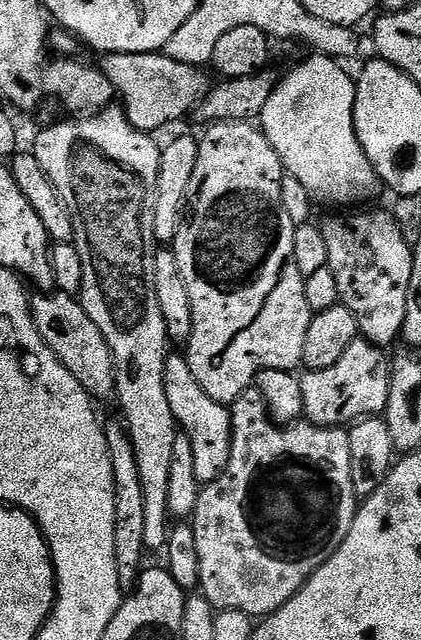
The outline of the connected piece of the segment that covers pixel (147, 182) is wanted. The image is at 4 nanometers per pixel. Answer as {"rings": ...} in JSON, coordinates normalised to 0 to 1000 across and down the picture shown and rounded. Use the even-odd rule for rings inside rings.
{"rings":[[[245,169],[202,181],[166,181],[159,191],[138,191],[131,197],[95,205],[81,216],[76,239],[166,327],[166,342],[176,352],[171,381],[181,394],[190,394],[190,413],[200,413],[190,470],[200,488],[219,494],[228,513],[247,519],[247,531],[257,531],[257,544],[271,558],[276,628],[290,633],[287,652],[333,734],[342,766],[342,850],[347,859],[361,863],[382,861],[404,842],[409,811],[399,794],[399,736],[409,733],[409,706],[428,677],[423,655],[409,650],[399,619],[390,619],[390,569],[399,564],[399,530],[366,442],[366,333],[385,236],[378,223],[366,223],[366,216],[354,208],[314,197],[290,169],[271,170]]]}

